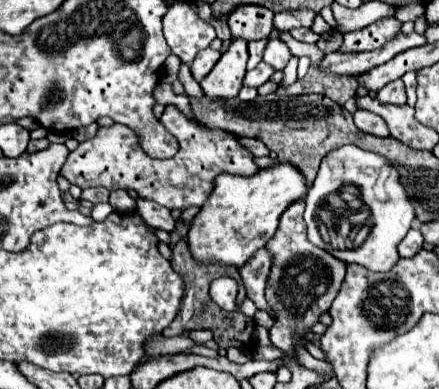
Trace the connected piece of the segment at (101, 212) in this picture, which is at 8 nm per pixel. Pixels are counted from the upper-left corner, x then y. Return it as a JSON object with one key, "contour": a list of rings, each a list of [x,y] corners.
{"contour":[[[98,203],[95,204],[91,211],[91,217],[96,222],[103,221],[110,213],[114,211],[111,205],[107,203]]]}

